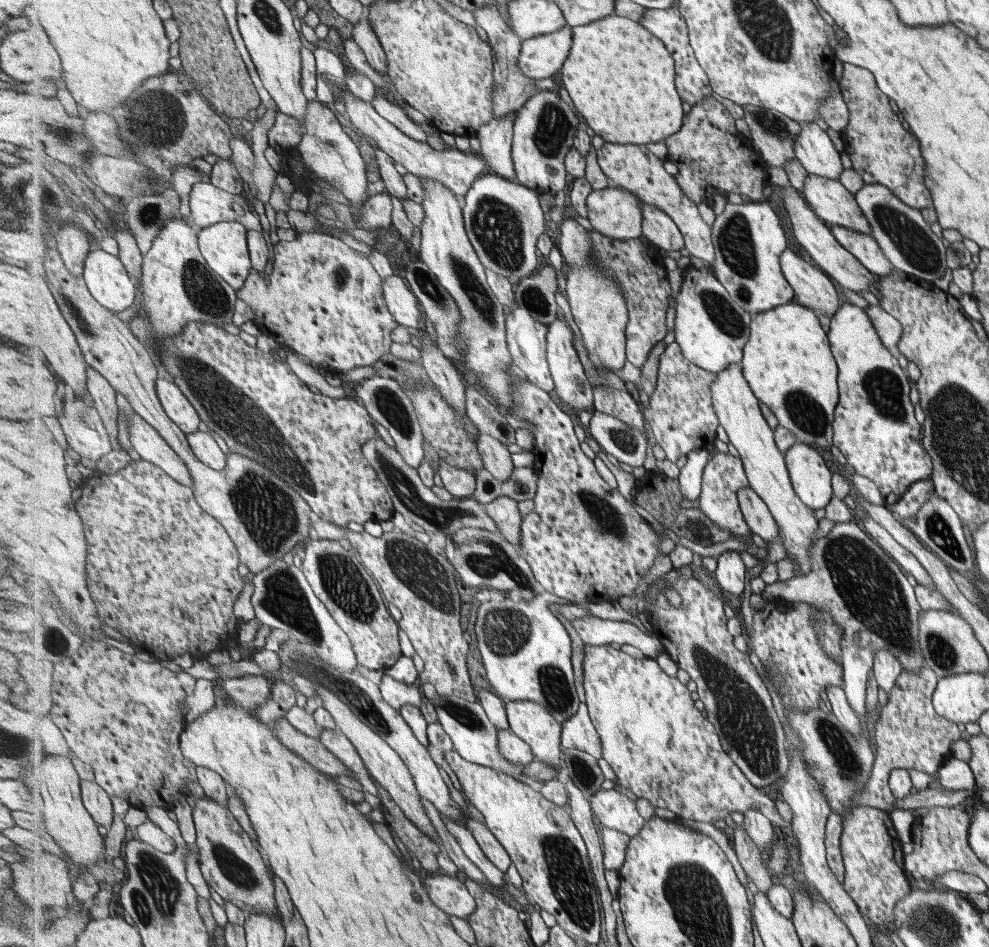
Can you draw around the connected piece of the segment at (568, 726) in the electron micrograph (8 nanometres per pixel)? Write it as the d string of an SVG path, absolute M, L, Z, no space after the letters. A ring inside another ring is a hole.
M583 702L577 714L564 723L561 730L561 750L577 748L592 754L595 758L601 758L601 738L598 730L593 724L589 708Z

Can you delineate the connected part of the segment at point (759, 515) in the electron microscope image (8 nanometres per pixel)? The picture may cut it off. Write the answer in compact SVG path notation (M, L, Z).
M742 488L738 492L740 507L753 532L766 542L773 542L780 536L778 522L768 504L751 488Z

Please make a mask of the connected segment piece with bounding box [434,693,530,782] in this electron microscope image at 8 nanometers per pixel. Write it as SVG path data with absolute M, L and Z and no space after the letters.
M438 693L434 701L439 713L439 723L443 725L447 734L452 738L455 745L454 750L463 758L481 766L496 768L509 776L530 782L529 778L523 778L526 765L510 761L501 752L498 727L493 724L480 702L471 702L458 696L443 696Z

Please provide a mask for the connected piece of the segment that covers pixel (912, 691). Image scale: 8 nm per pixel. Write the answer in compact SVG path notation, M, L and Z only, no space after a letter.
M925 665L918 672L907 672L903 669L895 682L895 687L887 694L888 701L879 710L875 722L876 759L870 782L853 804L871 806L887 814L893 810L894 796L888 784L888 775L894 768L913 769L927 774L934 774L949 756L950 744L964 737L960 725L939 716L934 711L932 695L939 677Z

